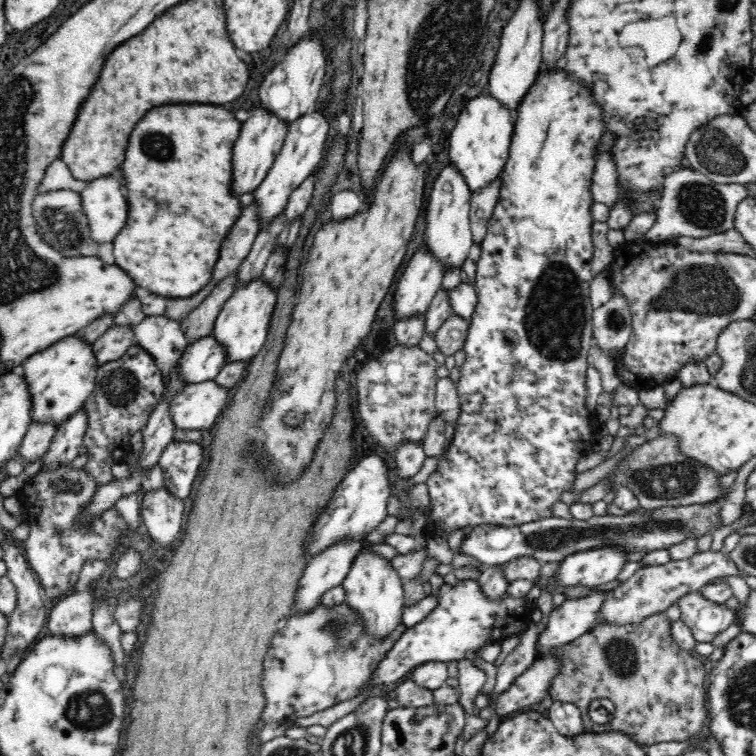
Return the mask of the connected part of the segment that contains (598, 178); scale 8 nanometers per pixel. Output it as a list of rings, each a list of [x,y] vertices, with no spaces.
[[[606,151],[598,155],[594,162],[590,193],[596,202],[602,202],[609,207],[618,200],[618,171],[612,155]]]

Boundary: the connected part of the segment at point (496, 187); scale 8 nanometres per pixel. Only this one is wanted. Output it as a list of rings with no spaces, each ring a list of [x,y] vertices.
[[[501,179],[490,183],[481,191],[471,194],[470,200],[470,228],[472,233],[473,245],[468,253],[468,258],[475,264],[480,260],[481,255],[481,242],[487,235],[489,227],[489,220],[492,216],[496,200],[498,200],[498,192],[500,192]]]

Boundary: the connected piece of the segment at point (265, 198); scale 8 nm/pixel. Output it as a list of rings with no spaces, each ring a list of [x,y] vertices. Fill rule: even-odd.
[[[312,111],[298,118],[290,124],[282,148],[274,159],[266,178],[253,190],[254,203],[256,203],[256,219],[258,219],[258,233],[265,229],[280,213],[283,214],[290,195],[306,178],[316,174],[318,162],[324,154],[324,144],[330,128],[324,115]]]

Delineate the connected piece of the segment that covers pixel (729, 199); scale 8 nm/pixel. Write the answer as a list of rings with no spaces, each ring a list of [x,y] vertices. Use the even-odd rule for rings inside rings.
[[[682,166],[666,177],[663,193],[656,205],[657,221],[644,238],[650,242],[669,242],[676,236],[699,239],[726,232],[734,228],[737,206],[747,193],[745,184],[716,184],[699,171]]]

